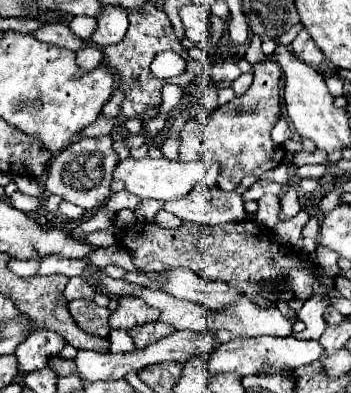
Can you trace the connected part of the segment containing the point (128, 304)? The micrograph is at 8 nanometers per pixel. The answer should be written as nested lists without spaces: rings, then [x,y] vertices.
[[[122,296],[118,300],[118,308],[110,316],[110,326],[112,328],[132,328],[136,324],[146,324],[146,322],[156,322],[160,316],[158,310],[148,306],[140,296]]]

